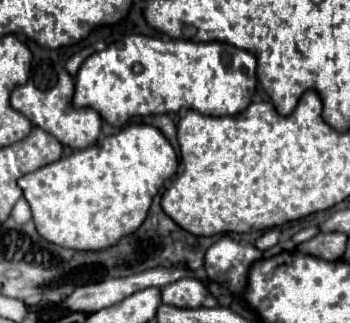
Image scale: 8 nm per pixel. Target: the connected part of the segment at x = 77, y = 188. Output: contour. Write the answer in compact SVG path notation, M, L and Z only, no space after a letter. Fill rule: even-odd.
M132 123L116 135L102 137L86 149L64 155L54 163L22 175L18 179L18 185L24 191L26 201L30 203L38 233L46 241L78 251L98 251L114 245L120 237L134 233L142 225L150 209L152 197L164 185L164 179L170 179L176 173L176 167L178 159L172 145L156 127L146 123Z

